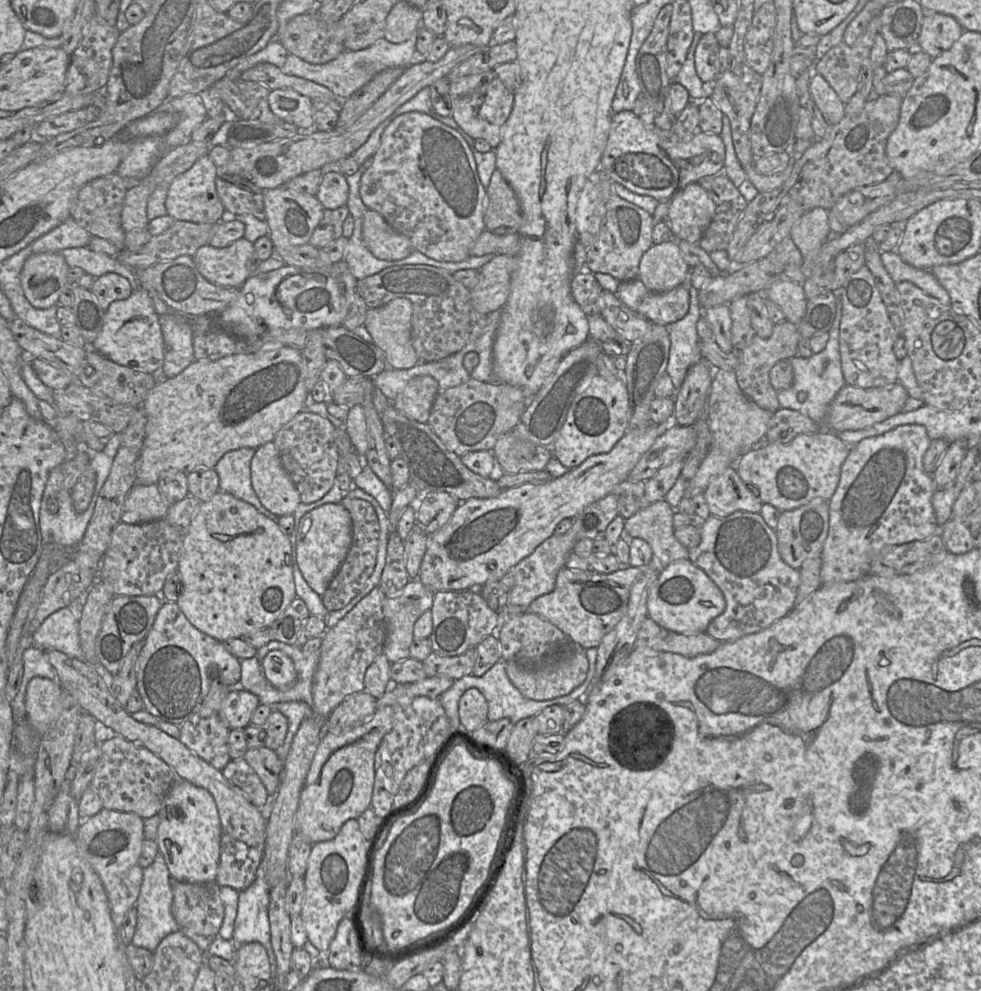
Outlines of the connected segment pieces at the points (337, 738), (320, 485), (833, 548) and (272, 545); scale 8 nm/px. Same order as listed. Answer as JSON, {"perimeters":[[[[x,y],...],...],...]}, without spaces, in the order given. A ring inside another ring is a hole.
{"perimeters":[[[[387,706],[376,709],[368,722],[348,732],[324,732],[301,791],[295,816],[295,834],[311,844],[332,840],[346,821],[357,819],[371,807],[375,755],[394,725],[394,715],[393,708]]],[[[302,410],[279,430],[273,440],[302,503],[320,500],[334,485],[339,463],[335,432],[336,427],[328,419]]],[[[906,424],[882,435],[865,438],[851,447],[842,464],[837,489],[828,501],[829,529],[821,553],[821,586],[864,579],[870,573],[873,558],[884,547],[926,540],[938,533],[932,506],[934,479],[924,470],[923,464],[930,441],[924,426]]],[[[222,491],[200,503],[183,536],[176,571],[182,583],[176,604],[195,628],[220,642],[269,628],[296,597],[288,535],[253,505]]]]}

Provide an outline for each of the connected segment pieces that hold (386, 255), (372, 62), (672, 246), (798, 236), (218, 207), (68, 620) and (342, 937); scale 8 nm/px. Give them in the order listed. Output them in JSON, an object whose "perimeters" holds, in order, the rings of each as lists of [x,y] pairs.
{"perimeters":[[[[368,209],[364,215],[362,240],[369,252],[380,260],[400,260],[414,251],[410,240],[403,234],[395,231],[374,210]]],[[[418,29],[407,40],[400,43],[390,42],[383,37],[367,48],[357,51],[345,50],[335,59],[323,64],[311,64],[288,53],[285,63],[280,69],[285,74],[325,86],[336,96],[346,99],[381,71],[392,67],[408,67],[414,64],[416,59],[421,58],[416,51],[417,36]]],[[[676,241],[652,245],[642,256],[637,279],[649,292],[662,293],[685,282],[691,268],[683,260]]],[[[817,207],[805,212],[793,226],[789,237],[806,260],[815,258],[831,233],[828,218],[829,209]]],[[[208,154],[201,156],[193,166],[184,173],[175,177],[168,186],[165,207],[167,215],[176,221],[189,221],[193,223],[217,224],[226,216],[225,208],[220,201],[215,180],[220,169],[213,163]]],[[[61,608],[48,617],[33,632],[33,646],[38,649],[54,649],[69,657],[84,660],[79,624],[73,612],[68,608]]],[[[358,911],[350,919],[345,917],[340,921],[335,937],[326,952],[329,967],[337,970],[363,971],[363,959],[370,958],[372,952],[365,943],[362,926],[357,916]]]]}

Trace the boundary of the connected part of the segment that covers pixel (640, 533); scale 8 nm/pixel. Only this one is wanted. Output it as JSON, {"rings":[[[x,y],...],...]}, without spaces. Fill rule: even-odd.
{"rings":[[[659,500],[641,509],[626,519],[624,523],[626,533],[633,538],[642,539],[650,545],[654,560],[658,562],[661,569],[675,561],[688,560],[689,549],[681,544],[674,535],[673,517],[676,512],[676,509],[668,502]]]}

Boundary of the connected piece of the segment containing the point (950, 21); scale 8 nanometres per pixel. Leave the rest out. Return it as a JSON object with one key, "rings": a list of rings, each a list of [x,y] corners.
{"rings":[[[924,11],[918,45],[933,59],[948,50],[960,38],[963,31],[954,17]]]}

